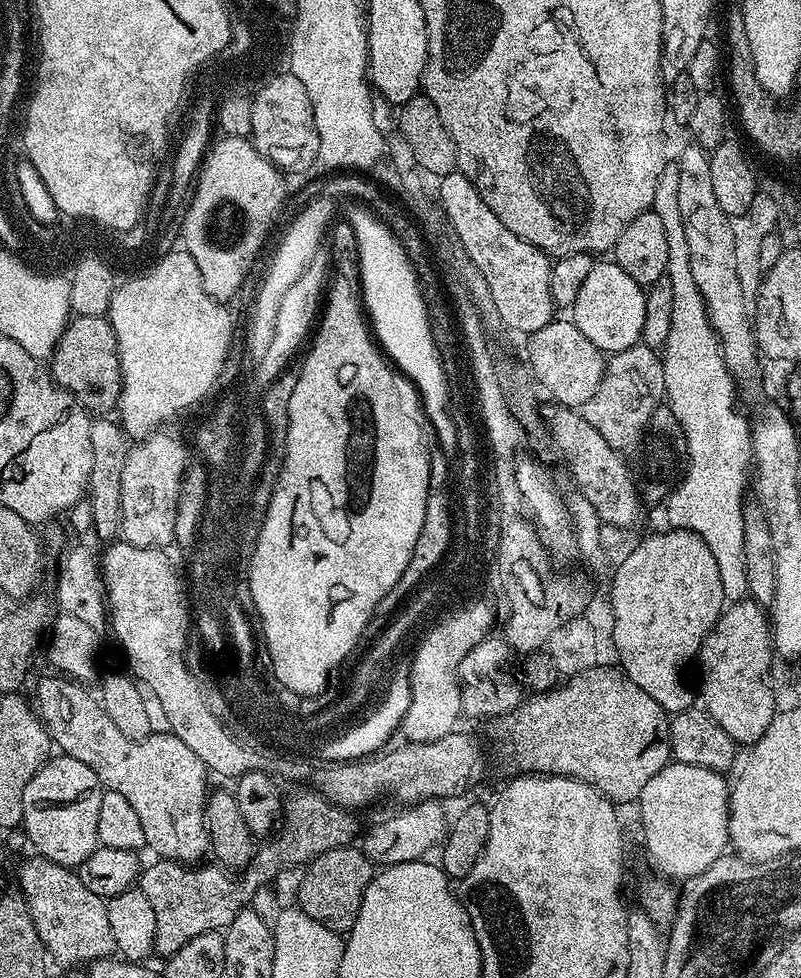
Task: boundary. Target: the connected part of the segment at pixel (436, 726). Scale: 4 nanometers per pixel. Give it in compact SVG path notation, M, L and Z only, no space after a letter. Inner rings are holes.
M468 602L453 614L453 618L444 624L444 628L431 631L427 643L418 646L412 664L412 686L410 688L410 706L400 722L399 735L405 741L421 744L434 742L457 731L459 720L462 720L460 706L460 667L462 658L470 654L472 648L489 639L492 623L496 616L488 604Z

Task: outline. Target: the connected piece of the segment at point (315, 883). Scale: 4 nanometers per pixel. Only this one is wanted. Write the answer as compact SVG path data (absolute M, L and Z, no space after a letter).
M345 846L326 850L316 856L303 869L304 877L300 880L300 889L296 892L295 903L314 922L322 922L330 930L347 934L351 932L362 906L364 891L374 875L374 864L356 846Z

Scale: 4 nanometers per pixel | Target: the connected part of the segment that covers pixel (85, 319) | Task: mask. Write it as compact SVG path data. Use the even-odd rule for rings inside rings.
M73 315L50 357L50 375L72 393L89 413L108 414L120 402L120 351L112 324L104 316Z

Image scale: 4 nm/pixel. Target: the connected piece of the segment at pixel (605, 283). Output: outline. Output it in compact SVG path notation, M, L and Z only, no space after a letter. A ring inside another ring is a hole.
M615 262L593 263L586 283L578 290L578 298L574 298L570 319L600 352L611 354L630 350L630 346L641 343L646 315L645 293L642 285Z

